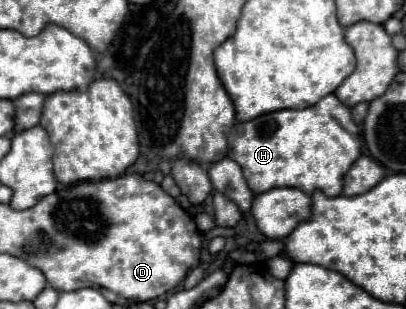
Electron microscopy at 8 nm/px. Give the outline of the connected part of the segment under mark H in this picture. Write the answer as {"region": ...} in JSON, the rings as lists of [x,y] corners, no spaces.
{"region":[[[335,94],[325,96],[309,108],[277,110],[249,122],[235,122],[227,142],[227,156],[241,166],[253,194],[277,186],[291,186],[305,194],[321,190],[327,196],[339,196],[347,170],[361,154],[359,128],[351,120],[351,110]]]}

